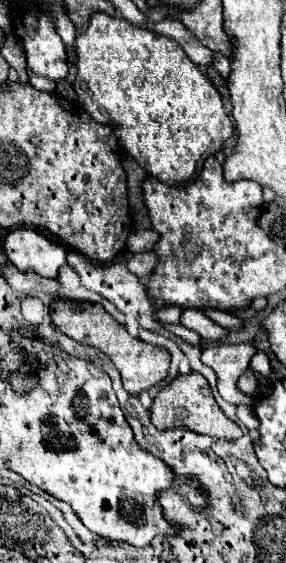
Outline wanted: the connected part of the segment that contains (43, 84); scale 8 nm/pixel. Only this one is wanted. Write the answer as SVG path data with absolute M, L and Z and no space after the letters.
M26 69L26 73L28 73L28 81L32 83L32 87L36 87L36 89L40 89L40 91L54 91L54 87L56 87L56 83L52 81L48 81L48 79L44 79L44 77L38 77L38 75L34 75L32 73L32 69Z

